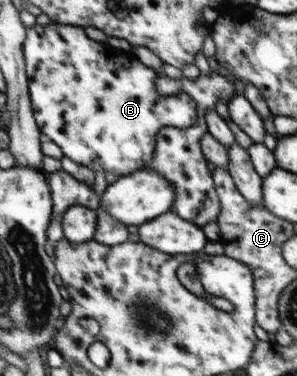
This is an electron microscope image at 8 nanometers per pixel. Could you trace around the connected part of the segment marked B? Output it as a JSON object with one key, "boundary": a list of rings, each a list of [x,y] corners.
{"boundary":[[[50,22],[48,25],[33,25],[27,27],[27,35],[23,46],[24,60],[26,63],[26,74],[28,75],[28,88],[30,91],[30,100],[34,111],[36,124],[39,126],[42,135],[46,135],[56,143],[69,159],[75,163],[91,168],[93,172],[111,172],[115,175],[126,176],[131,173],[143,170],[147,162],[153,157],[156,146],[156,135],[162,127],[191,127],[196,122],[197,110],[196,103],[185,92],[177,95],[165,97],[157,91],[156,79],[158,74],[152,68],[145,66],[142,62],[133,57],[130,53],[123,52],[109,43],[93,41],[89,39],[81,27],[69,26],[68,24],[59,24]]]}

